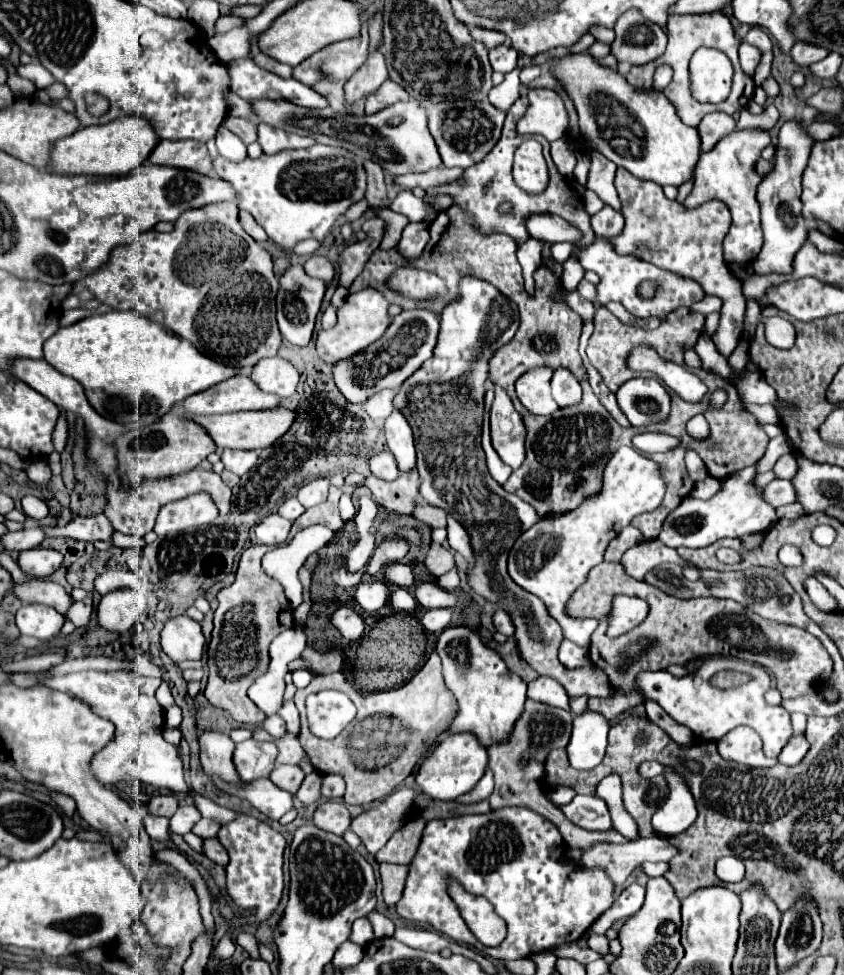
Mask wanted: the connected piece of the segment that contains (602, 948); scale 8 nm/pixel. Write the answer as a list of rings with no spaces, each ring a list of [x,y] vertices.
[[[588,932],[588,946],[590,946],[594,952],[602,954],[602,956],[606,956],[606,954],[610,952],[608,938],[606,938],[606,936],[598,936],[598,934],[590,934],[590,932]]]

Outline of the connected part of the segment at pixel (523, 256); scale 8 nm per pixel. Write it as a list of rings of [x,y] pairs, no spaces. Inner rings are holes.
[[[528,238],[520,248],[518,248],[518,262],[524,270],[524,284],[526,290],[534,290],[534,280],[532,280],[532,272],[542,264],[542,242]]]

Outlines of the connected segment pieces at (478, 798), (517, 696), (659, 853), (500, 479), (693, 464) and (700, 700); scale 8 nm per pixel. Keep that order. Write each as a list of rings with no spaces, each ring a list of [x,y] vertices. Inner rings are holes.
[[[486,770],[486,774],[482,776],[482,780],[480,780],[480,782],[470,790],[470,792],[462,794],[460,798],[456,798],[456,802],[460,802],[460,804],[476,804],[476,802],[482,802],[482,800],[490,798],[492,790],[494,790],[492,772],[490,772],[490,770]]]
[[[468,626],[446,628],[438,636],[436,652],[444,664],[444,682],[460,706],[458,716],[450,724],[450,734],[472,732],[484,746],[506,740],[508,732],[524,710],[526,682],[518,680],[518,676],[506,668],[502,656],[498,656],[494,648],[486,646],[480,632]]]
[[[652,836],[652,838],[640,838],[636,842],[604,842],[598,848],[584,848],[580,856],[580,864],[586,868],[600,866],[608,870],[610,878],[616,886],[622,886],[626,878],[632,874],[636,866],[642,862],[658,862],[658,860],[670,860],[678,854],[678,848],[668,842],[664,836]]]
[[[486,420],[486,428],[484,428],[484,434],[482,434],[482,448],[486,452],[486,464],[488,464],[488,470],[492,474],[492,478],[502,486],[510,474],[512,474],[512,468],[508,464],[504,464],[500,460],[500,456],[496,454],[496,450],[492,448],[492,442],[490,442],[490,432],[488,432],[488,420]]]
[[[688,449],[684,460],[687,472],[694,482],[704,480],[708,476],[704,462],[694,450]]]
[[[706,656],[700,664],[700,668],[694,674],[686,674],[682,678],[676,678],[672,674],[656,674],[656,672],[640,672],[636,676],[634,692],[640,694],[646,700],[658,702],[668,716],[672,716],[678,724],[688,726],[696,738],[716,742],[724,734],[728,734],[732,728],[746,724],[752,730],[756,730],[764,742],[764,754],[768,758],[776,758],[788,738],[792,736],[790,728],[790,714],[782,706],[768,706],[764,700],[764,694],[770,688],[770,674],[758,666],[750,664],[732,656]],[[720,670],[738,670],[754,676],[754,682],[748,682],[746,686],[740,686],[736,690],[718,690],[708,684],[710,676]]]

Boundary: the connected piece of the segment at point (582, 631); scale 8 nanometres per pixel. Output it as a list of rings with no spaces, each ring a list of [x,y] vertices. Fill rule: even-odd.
[[[622,446],[606,464],[604,488],[598,496],[586,500],[562,518],[544,518],[518,536],[508,554],[508,574],[520,588],[532,592],[546,604],[548,614],[562,626],[570,642],[588,648],[598,622],[592,618],[572,618],[566,612],[566,602],[574,590],[586,582],[588,572],[604,560],[608,542],[618,536],[636,514],[650,510],[654,508],[646,508],[646,456],[630,446]]]

